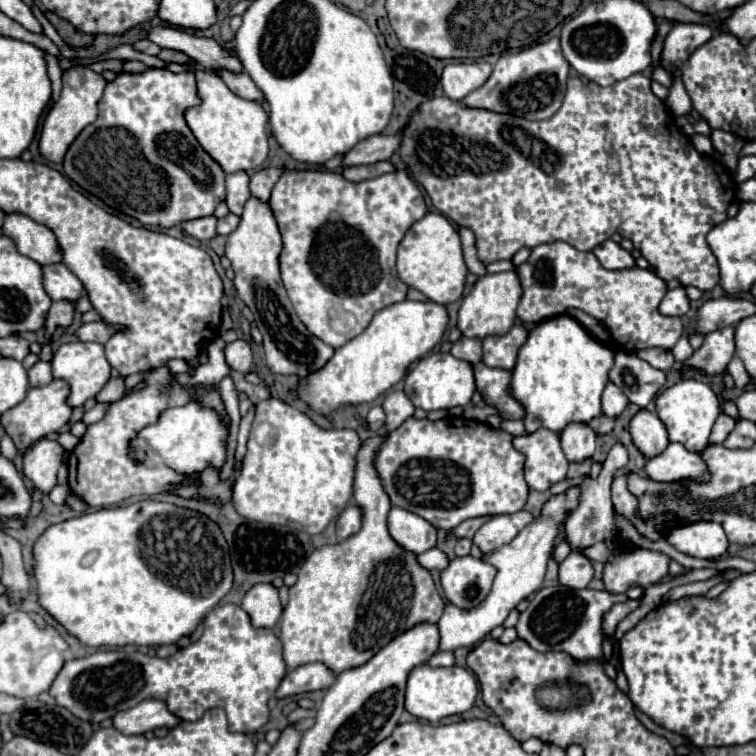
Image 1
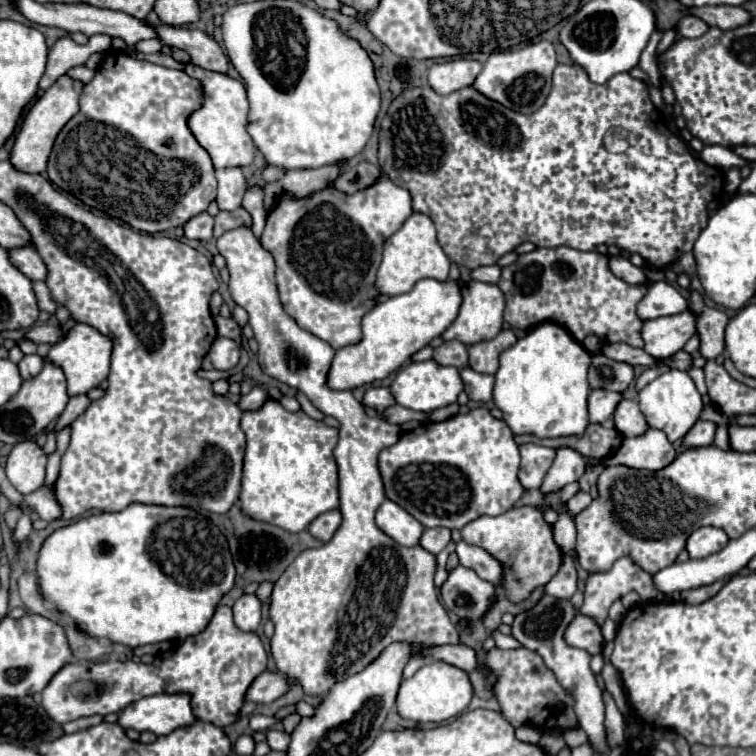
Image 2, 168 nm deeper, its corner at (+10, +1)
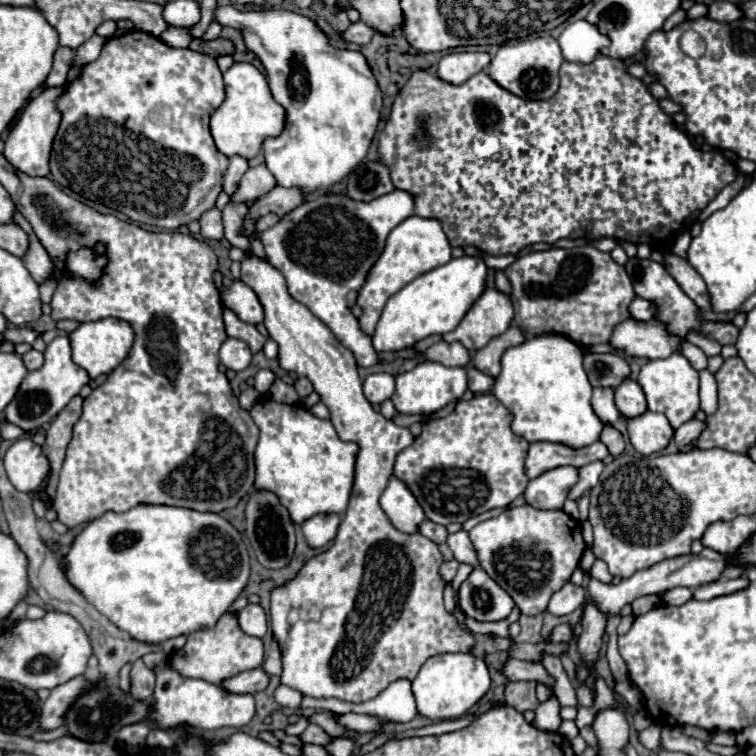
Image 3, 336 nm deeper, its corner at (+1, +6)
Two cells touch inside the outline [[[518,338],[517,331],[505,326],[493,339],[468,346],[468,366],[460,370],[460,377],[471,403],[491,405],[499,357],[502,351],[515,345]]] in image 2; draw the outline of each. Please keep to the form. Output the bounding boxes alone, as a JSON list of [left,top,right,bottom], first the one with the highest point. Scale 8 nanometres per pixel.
[[468,326,518,376],[460,366,494,405]]

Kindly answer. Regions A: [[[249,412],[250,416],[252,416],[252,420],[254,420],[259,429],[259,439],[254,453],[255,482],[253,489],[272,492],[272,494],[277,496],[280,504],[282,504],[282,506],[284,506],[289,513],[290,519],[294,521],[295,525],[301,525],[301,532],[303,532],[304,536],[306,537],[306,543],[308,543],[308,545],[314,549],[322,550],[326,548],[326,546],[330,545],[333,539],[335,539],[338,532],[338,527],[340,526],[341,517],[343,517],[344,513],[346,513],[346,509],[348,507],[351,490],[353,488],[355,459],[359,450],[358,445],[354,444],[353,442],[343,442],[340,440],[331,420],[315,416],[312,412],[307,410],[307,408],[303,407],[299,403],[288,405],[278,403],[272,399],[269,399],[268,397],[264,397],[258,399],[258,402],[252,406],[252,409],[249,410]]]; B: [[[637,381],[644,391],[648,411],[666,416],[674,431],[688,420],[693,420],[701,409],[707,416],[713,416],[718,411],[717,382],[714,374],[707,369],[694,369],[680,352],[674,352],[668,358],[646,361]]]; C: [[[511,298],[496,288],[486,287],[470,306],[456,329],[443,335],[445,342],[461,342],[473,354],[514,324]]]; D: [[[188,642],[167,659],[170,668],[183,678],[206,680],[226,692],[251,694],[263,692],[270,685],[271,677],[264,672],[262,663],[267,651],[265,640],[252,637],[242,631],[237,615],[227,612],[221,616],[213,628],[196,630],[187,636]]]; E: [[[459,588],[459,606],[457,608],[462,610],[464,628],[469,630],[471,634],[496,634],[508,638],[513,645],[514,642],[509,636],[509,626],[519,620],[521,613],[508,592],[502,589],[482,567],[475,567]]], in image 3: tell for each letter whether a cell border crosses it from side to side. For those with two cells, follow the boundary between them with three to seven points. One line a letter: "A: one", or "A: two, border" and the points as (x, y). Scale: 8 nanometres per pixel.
A: two, border (340, 517), (337, 513), (332, 512), (317, 513), (309, 517), (301, 525)
B: two, border (699, 371), (699, 390), (700, 409)
C: one
D: two, border (261, 667), (247, 669), (229, 677), (222, 684), (224, 687)
E: two, border (515, 606), (508, 615), (500, 620), (476, 620), (464, 614), (462, 616)

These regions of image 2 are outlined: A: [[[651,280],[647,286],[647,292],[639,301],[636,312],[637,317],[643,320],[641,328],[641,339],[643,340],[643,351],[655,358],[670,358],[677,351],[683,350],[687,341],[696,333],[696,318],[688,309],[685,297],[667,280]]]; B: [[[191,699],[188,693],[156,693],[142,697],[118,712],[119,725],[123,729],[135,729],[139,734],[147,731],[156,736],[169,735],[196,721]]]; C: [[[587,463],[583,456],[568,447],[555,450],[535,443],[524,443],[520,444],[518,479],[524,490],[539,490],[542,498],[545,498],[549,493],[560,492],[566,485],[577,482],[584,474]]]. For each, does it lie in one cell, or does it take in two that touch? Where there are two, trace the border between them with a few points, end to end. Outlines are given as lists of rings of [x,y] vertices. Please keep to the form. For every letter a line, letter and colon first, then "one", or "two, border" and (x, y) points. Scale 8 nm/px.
A: two, border (687, 308), (677, 314), (657, 316), (643, 321)
B: one
C: two, border (556, 450), (555, 458), (544, 474), (538, 489)

